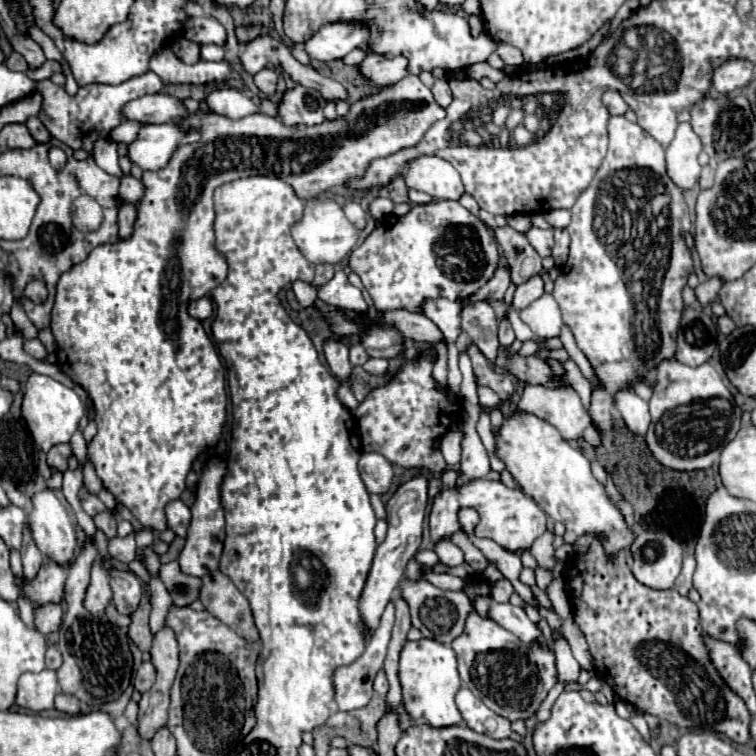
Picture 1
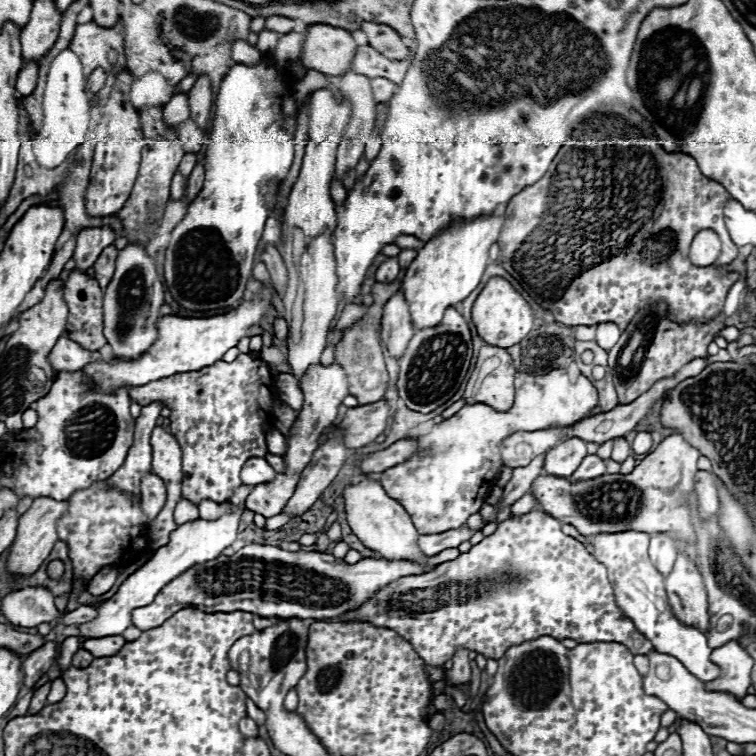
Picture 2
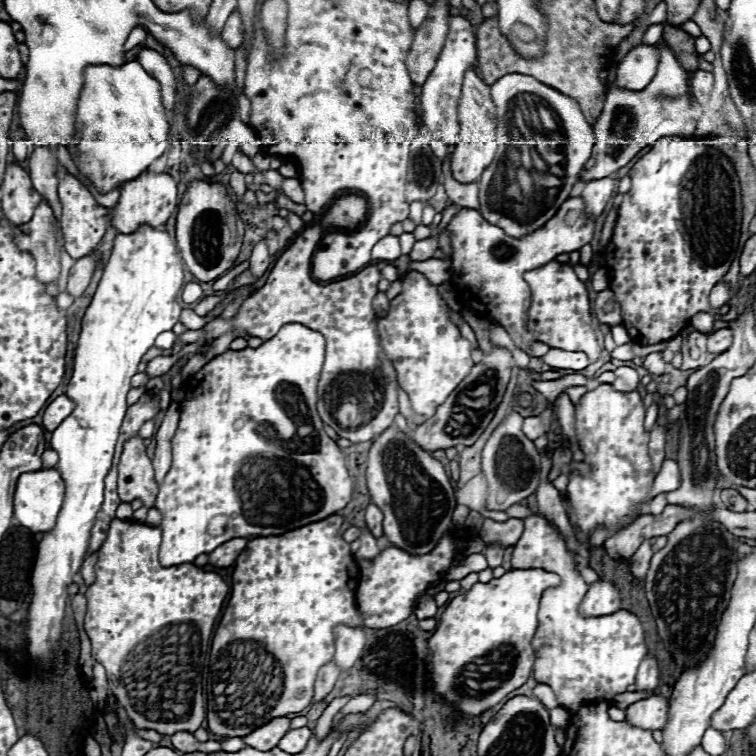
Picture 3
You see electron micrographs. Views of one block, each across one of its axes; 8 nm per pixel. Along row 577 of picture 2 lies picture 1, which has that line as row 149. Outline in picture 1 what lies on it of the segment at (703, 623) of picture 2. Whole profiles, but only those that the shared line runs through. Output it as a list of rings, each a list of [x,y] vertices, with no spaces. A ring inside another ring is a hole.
[[[688,122],[680,124],[672,144],[666,148],[666,170],[668,170],[668,176],[672,178],[672,182],[682,192],[686,192],[698,184],[700,150],[702,150],[702,142],[692,132],[690,124]]]

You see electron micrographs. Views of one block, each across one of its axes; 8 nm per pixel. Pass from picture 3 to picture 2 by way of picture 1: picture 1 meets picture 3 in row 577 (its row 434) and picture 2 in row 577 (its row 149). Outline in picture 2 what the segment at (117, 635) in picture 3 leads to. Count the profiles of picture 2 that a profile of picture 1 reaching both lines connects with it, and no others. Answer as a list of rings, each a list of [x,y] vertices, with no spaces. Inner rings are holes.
[[[248,544],[234,556],[218,556],[214,562],[198,564],[174,578],[174,582],[160,590],[150,606],[132,612],[132,624],[140,630],[152,630],[184,608],[196,608],[208,614],[242,610],[266,618],[332,620],[358,610],[382,590],[382,586],[388,586],[402,576],[418,576],[422,572],[424,568],[418,562],[362,558],[356,564],[346,564],[340,560],[336,562],[332,554],[324,552],[288,552],[278,546]]]

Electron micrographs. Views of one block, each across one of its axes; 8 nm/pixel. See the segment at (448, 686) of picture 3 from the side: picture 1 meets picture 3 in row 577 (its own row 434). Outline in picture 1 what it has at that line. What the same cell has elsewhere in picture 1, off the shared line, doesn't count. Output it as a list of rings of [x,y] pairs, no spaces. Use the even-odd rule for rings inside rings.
[[[514,412],[512,418],[502,424],[496,452],[518,486],[532,496],[550,518],[566,526],[566,544],[574,544],[580,536],[600,538],[608,558],[614,558],[622,548],[630,548],[636,530],[626,522],[616,502],[612,502],[604,484],[594,478],[590,460],[572,448],[554,426],[536,416]]]

